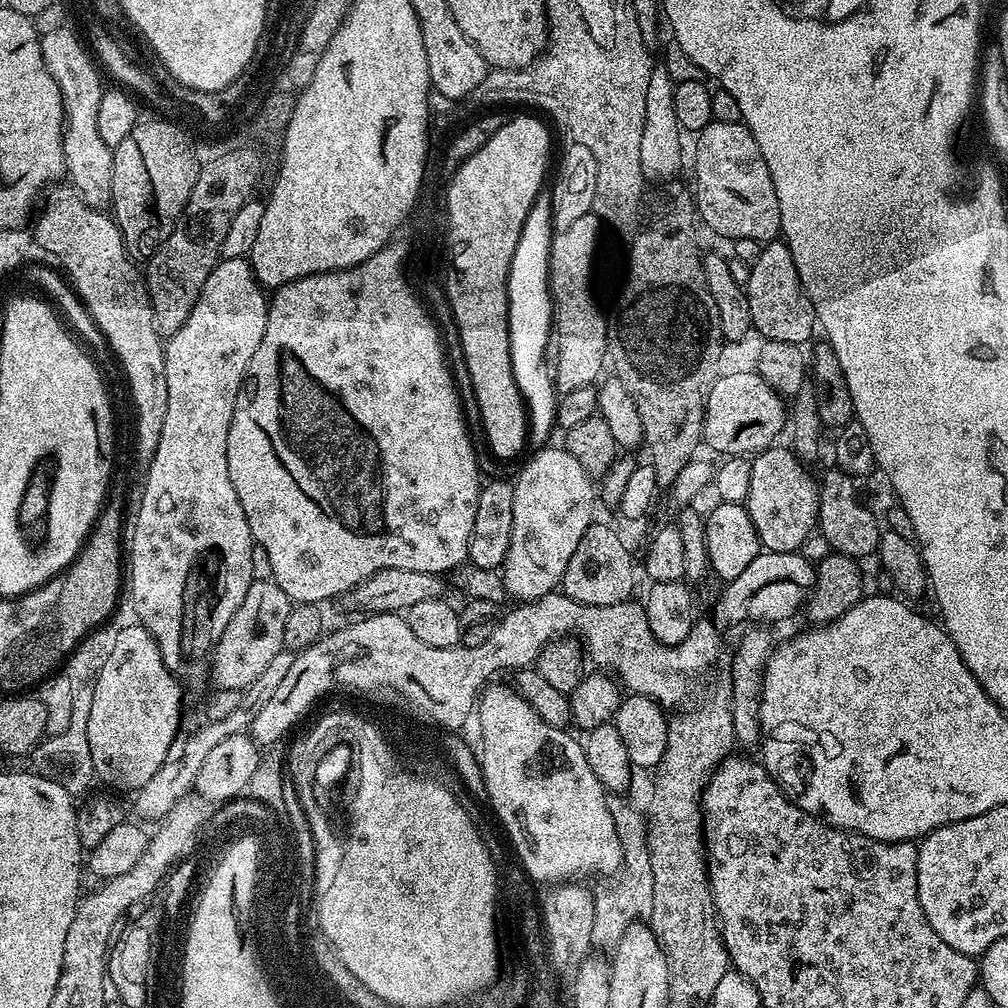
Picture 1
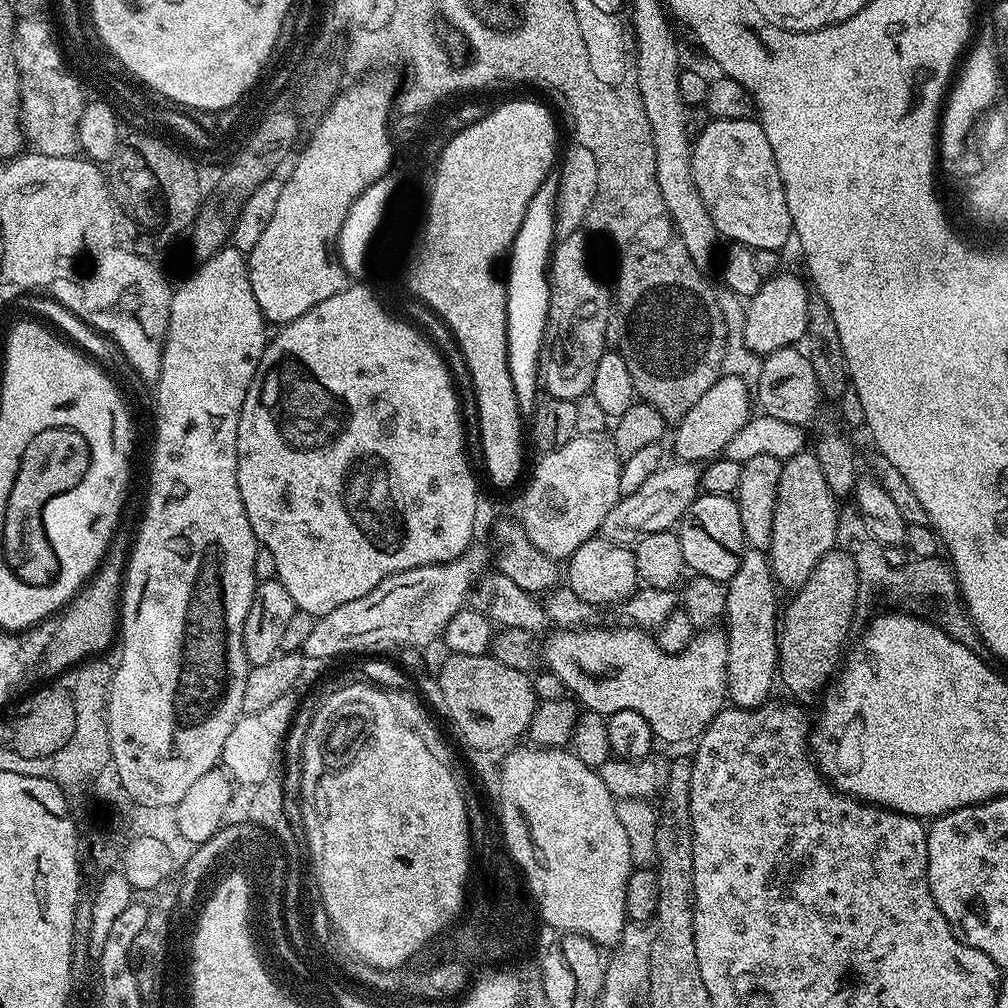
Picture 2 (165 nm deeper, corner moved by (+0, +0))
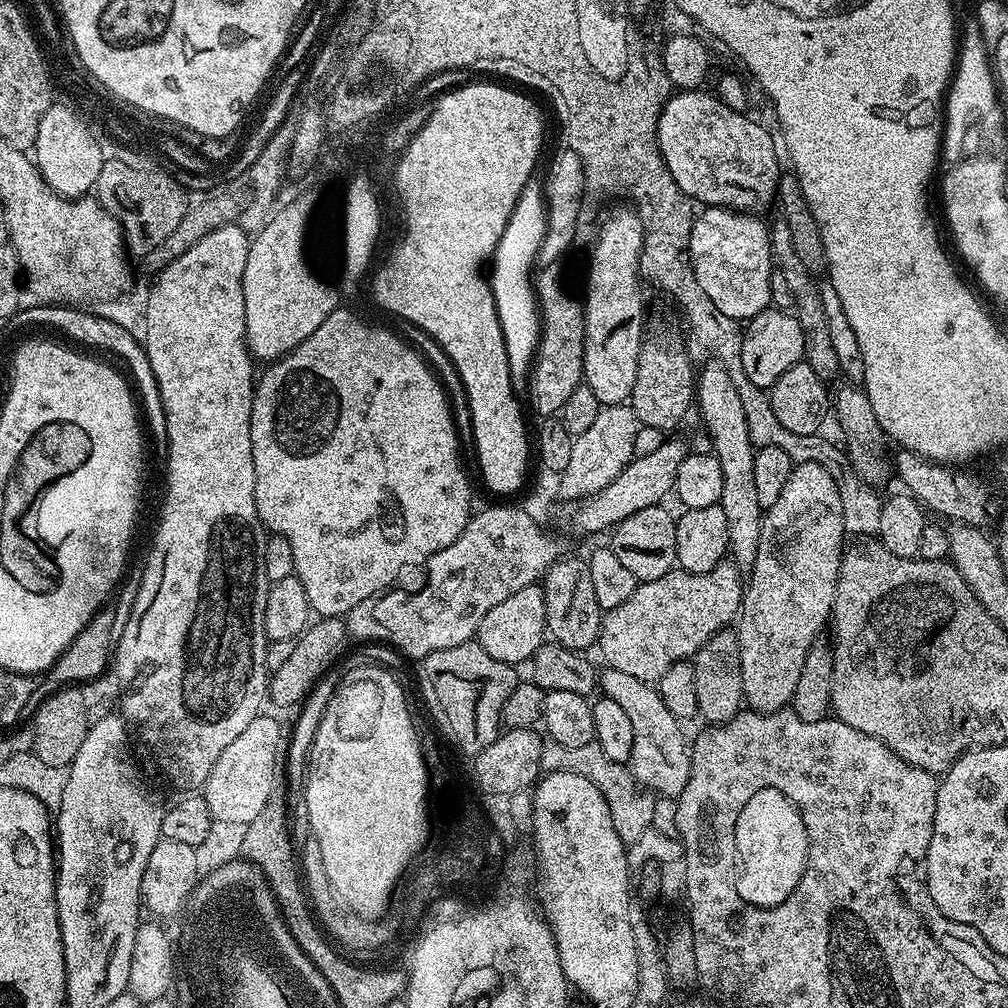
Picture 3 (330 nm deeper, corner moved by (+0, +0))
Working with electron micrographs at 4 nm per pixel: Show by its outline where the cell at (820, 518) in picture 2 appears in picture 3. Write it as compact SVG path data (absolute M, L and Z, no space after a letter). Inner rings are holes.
M818 462L796 464L778 502L763 513L757 558L734 624L749 709L778 712L791 705L802 662L832 615L845 547L842 499L834 478Z

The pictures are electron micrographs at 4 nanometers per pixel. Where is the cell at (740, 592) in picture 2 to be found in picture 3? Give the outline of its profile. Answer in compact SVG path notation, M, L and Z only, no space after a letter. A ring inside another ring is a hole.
M709 362L699 369L694 400L698 406L700 403L700 416L704 419L712 440L712 450L722 465L723 488L719 503L726 515L729 555L737 568L742 572L748 572L757 558L764 510L758 504L758 494L755 491L755 449L749 438L746 414L742 410L742 398L738 398L738 390L728 371L718 362Z

